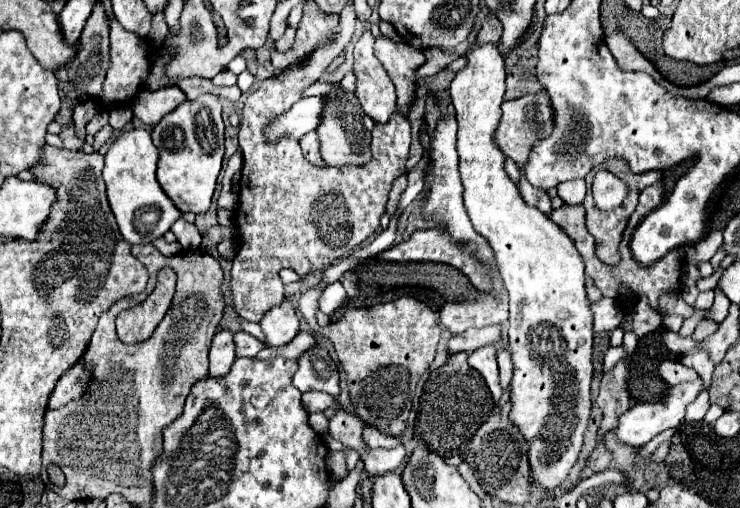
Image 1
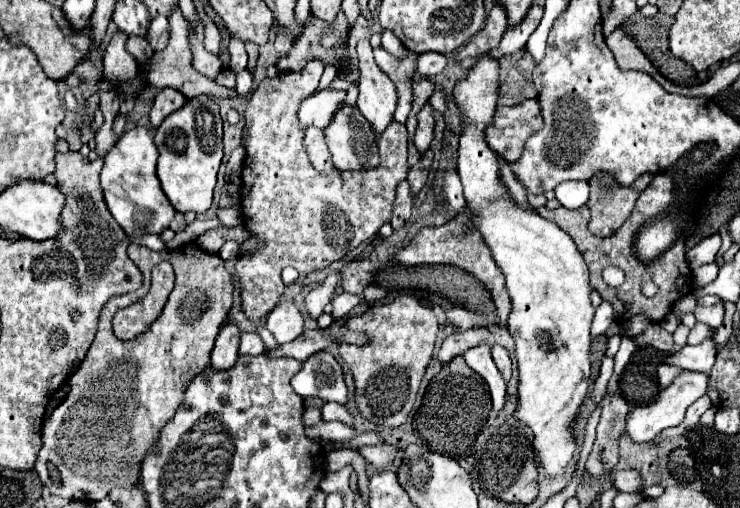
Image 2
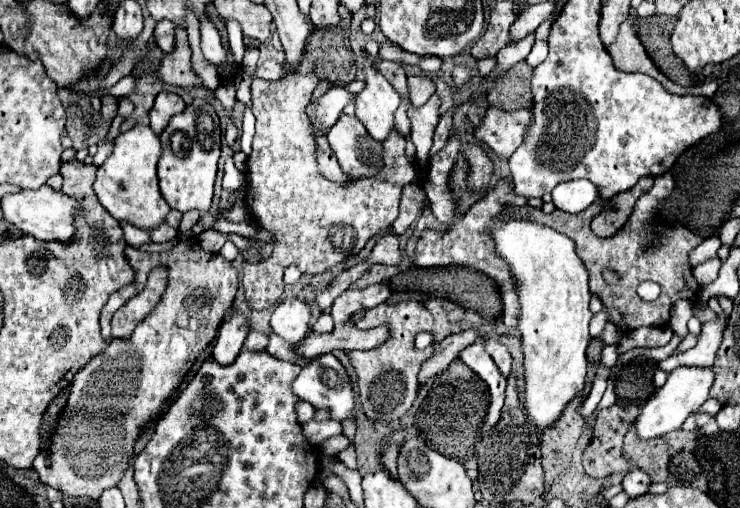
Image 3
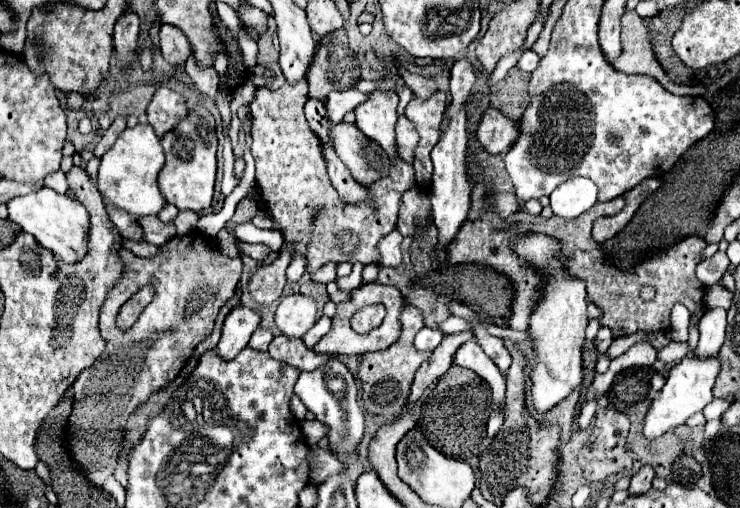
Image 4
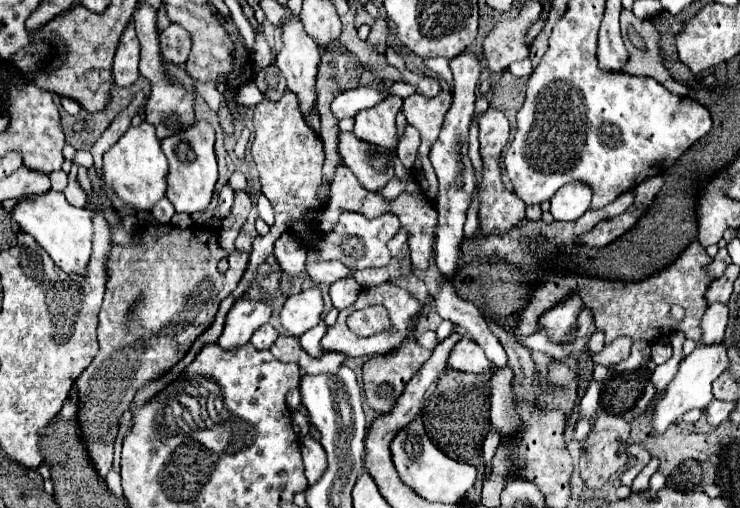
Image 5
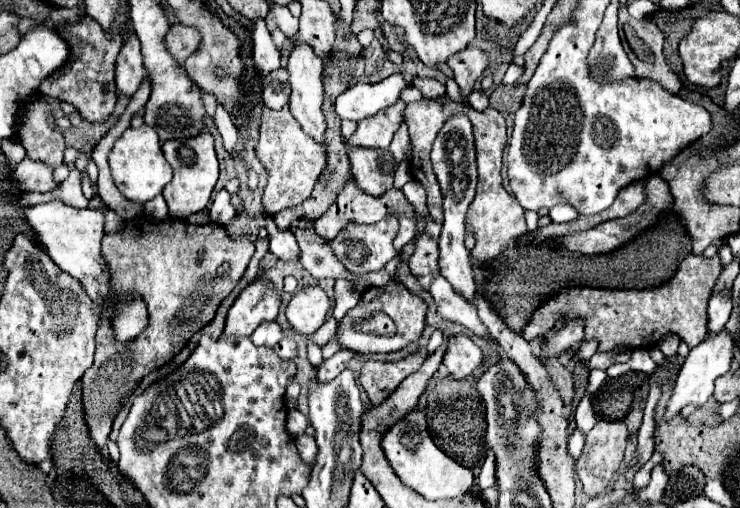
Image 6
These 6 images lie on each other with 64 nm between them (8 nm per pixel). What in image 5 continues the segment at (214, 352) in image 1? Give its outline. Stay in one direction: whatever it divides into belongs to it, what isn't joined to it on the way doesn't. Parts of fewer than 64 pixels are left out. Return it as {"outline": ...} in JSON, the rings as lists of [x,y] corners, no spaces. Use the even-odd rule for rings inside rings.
{"outline":[[[248,294],[238,298],[226,316],[224,332],[218,344],[222,348],[236,348],[246,344],[252,338],[254,330],[260,328],[264,322],[268,322],[270,316],[272,316],[272,306],[266,306],[266,300],[250,298]]]}

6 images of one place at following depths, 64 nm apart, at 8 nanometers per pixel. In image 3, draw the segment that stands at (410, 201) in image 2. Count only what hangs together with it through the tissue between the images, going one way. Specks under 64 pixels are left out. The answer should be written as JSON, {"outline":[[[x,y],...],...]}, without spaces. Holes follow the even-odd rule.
{"outline":[[[410,184],[404,188],[402,192],[402,200],[400,200],[400,214],[394,222],[394,232],[396,234],[404,234],[416,218],[420,214],[420,210],[426,204],[426,194],[422,190],[420,184]]]}

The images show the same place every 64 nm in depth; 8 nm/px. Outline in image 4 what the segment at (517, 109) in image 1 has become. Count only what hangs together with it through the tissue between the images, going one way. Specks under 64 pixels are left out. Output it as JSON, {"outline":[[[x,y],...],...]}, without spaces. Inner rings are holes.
{"outline":[[[488,108],[478,126],[478,142],[488,154],[506,152],[518,140],[518,124],[508,120],[500,110]]]}

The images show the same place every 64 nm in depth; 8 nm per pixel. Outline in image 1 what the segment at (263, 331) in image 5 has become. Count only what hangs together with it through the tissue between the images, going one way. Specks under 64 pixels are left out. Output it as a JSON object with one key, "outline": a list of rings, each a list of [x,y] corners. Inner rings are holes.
{"outline":[[[238,332],[234,336],[234,342],[236,342],[236,354],[238,356],[248,356],[248,358],[254,358],[264,348],[264,344],[248,332]]]}

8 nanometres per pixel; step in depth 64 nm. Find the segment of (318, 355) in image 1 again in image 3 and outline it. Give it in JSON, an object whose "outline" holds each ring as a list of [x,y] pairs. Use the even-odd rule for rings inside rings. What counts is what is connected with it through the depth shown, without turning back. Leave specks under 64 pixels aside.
{"outline":[[[324,354],[320,358],[316,358],[310,366],[302,368],[302,372],[298,374],[298,378],[292,384],[294,394],[300,400],[306,400],[308,404],[312,404],[316,410],[328,410],[330,412],[330,420],[336,422],[344,422],[344,420],[356,420],[354,416],[354,392],[352,392],[352,382],[348,372],[344,370],[344,366],[338,362],[338,358],[334,354]]]}

